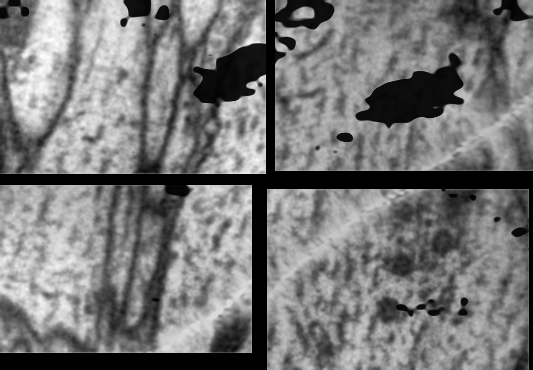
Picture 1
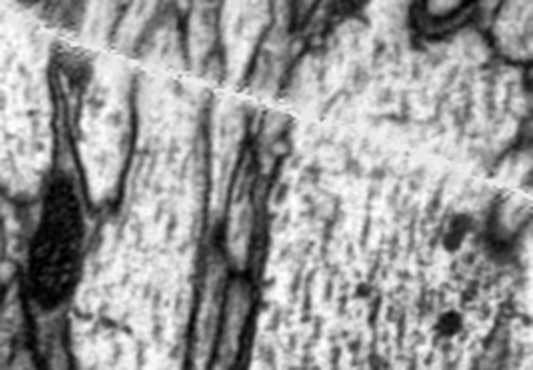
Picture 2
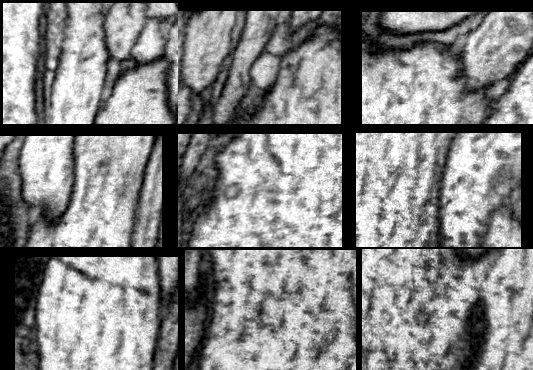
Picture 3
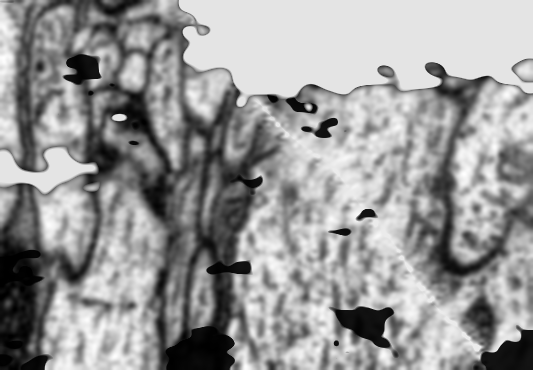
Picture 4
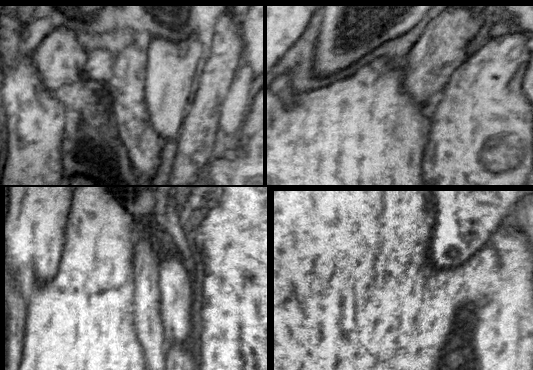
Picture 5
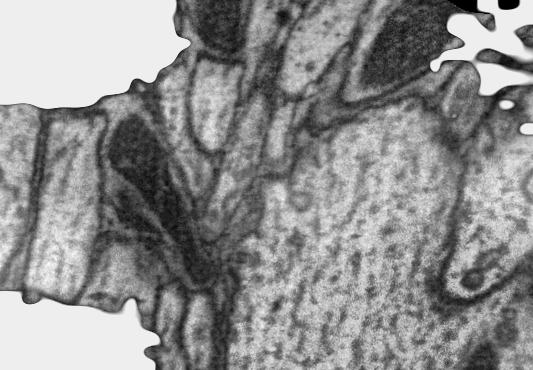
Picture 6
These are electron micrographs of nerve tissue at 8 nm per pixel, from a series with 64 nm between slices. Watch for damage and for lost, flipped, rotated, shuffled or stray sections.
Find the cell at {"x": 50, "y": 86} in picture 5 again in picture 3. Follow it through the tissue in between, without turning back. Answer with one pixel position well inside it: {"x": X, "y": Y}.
{"x": 124, "y": 23}

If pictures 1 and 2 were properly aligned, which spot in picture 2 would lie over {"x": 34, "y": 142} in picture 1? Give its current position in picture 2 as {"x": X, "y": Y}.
{"x": 112, "y": 182}

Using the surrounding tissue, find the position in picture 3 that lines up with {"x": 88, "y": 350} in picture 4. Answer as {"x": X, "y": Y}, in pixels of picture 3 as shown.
{"x": 85, "y": 323}

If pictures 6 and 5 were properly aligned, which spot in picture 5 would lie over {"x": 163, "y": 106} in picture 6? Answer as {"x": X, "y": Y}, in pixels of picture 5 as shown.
{"x": 118, "y": 101}

